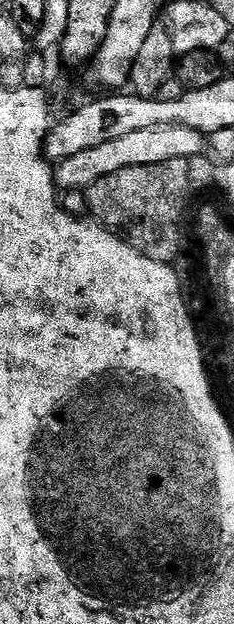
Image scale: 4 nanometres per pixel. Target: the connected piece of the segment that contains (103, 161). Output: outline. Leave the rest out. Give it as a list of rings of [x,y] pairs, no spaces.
[[[162,126],[148,131],[135,131],[134,134],[124,135],[123,138],[112,139],[103,146],[80,151],[77,155],[57,164],[54,174],[55,186],[61,192],[85,191],[90,189],[100,179],[122,171],[125,167],[151,166],[153,163],[167,162],[169,159],[194,159],[194,156],[204,153],[206,149],[205,136],[190,128],[182,126]]]

